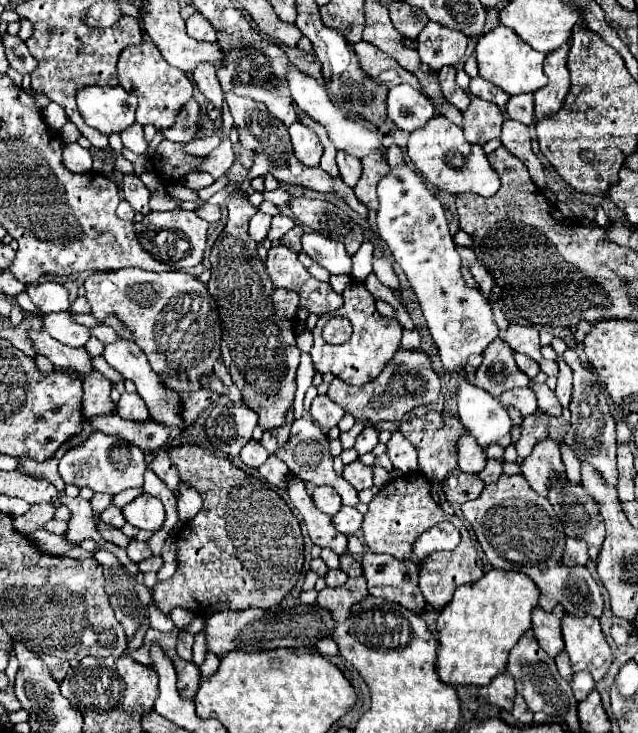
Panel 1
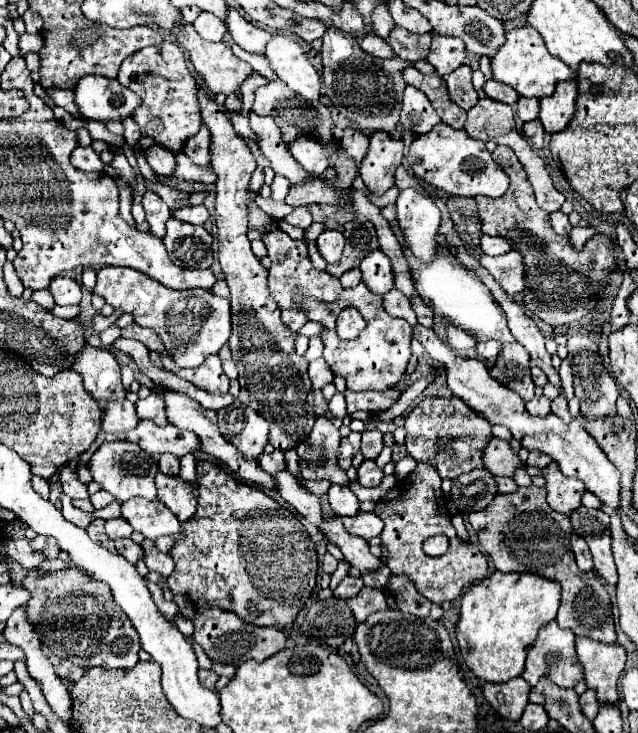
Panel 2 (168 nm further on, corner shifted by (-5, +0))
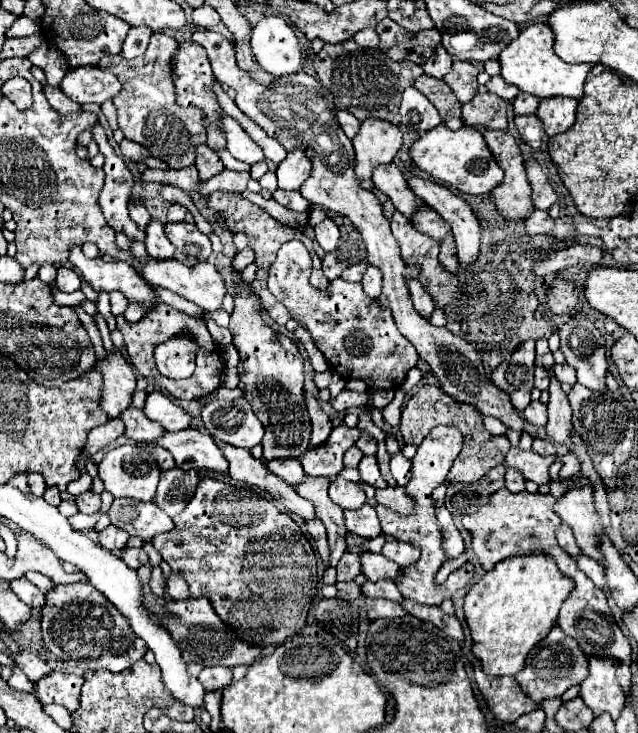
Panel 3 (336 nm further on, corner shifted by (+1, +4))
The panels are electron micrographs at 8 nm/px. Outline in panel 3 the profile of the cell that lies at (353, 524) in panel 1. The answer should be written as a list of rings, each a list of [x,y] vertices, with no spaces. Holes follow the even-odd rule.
[[[365,504],[357,510],[345,510],[345,524],[351,534],[361,538],[377,538],[381,534],[379,518],[371,504]]]

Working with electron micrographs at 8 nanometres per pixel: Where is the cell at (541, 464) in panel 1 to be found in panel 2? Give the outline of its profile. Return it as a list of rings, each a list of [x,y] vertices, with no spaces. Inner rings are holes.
[[[555,461],[551,462],[547,468],[543,468],[543,478],[547,480],[547,486],[545,486],[547,504],[551,508],[569,516],[571,510],[581,506],[581,494],[585,492],[585,486],[581,480],[563,476],[559,464],[555,464]]]

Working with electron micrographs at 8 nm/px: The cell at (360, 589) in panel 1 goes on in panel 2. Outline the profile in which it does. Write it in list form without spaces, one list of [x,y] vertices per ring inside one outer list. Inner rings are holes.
[[[363,586],[361,592],[349,600],[345,600],[355,616],[357,622],[361,622],[363,618],[367,618],[371,612],[377,612],[377,610],[383,610],[387,608],[387,602],[385,602],[385,594],[379,590],[379,588],[367,588]]]

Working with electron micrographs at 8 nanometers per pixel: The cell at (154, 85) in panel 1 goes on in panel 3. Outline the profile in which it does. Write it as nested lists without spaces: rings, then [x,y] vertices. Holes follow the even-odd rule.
[[[155,32],[151,34],[143,56],[133,60],[127,60],[121,54],[105,56],[99,62],[99,68],[113,72],[123,84],[121,92],[113,98],[113,104],[117,108],[117,122],[125,138],[147,148],[151,156],[167,162],[169,168],[179,170],[195,164],[195,148],[199,144],[207,144],[207,124],[203,110],[183,108],[175,102],[175,86],[171,78],[171,56],[175,50],[175,38]]]

